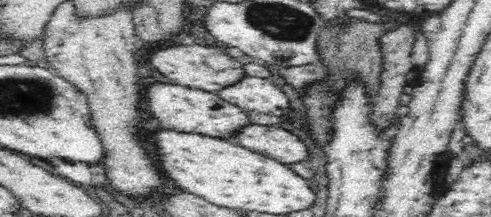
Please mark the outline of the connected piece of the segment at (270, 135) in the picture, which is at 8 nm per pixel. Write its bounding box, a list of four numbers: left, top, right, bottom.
[235,124,310,164]

